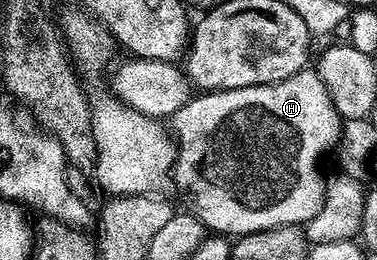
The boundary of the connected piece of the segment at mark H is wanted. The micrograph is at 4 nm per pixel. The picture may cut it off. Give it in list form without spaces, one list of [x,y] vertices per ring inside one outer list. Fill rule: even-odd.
[[[313,69],[295,73],[278,83],[194,94],[187,105],[171,116],[175,136],[172,176],[176,190],[185,191],[193,206],[192,214],[221,237],[307,224],[323,205],[326,176],[321,175],[321,158],[336,148],[342,122],[326,86]]]

